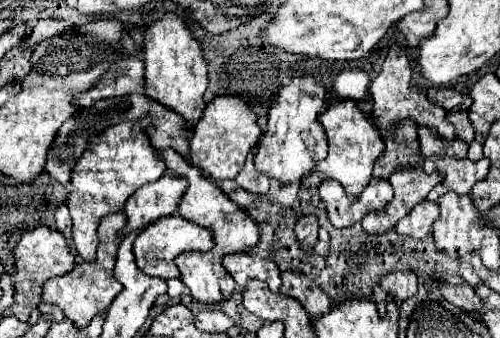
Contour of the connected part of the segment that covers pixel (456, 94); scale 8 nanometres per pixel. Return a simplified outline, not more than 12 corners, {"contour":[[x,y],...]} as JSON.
{"contour":[[428,89],[446,111],[468,111],[472,99],[456,89]]}

